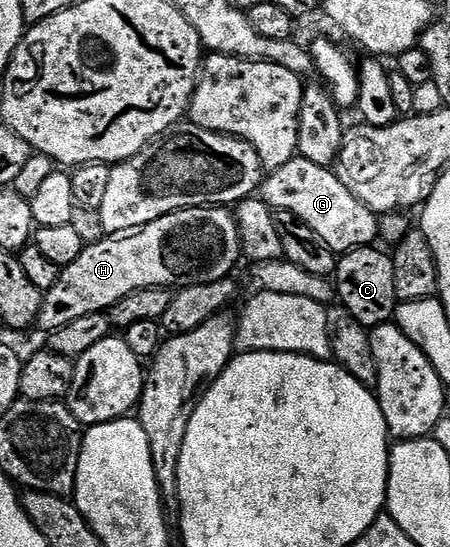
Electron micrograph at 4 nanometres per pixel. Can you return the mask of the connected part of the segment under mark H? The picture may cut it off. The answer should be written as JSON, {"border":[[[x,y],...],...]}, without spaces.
{"border":[[[188,207],[175,213],[167,213],[167,217],[159,217],[159,221],[151,221],[139,231],[126,233],[120,237],[106,237],[100,239],[98,243],[91,243],[85,246],[79,253],[79,257],[75,257],[75,261],[71,261],[71,265],[67,265],[61,269],[59,281],[55,281],[53,288],[44,292],[45,300],[41,306],[41,312],[37,318],[36,326],[38,328],[42,327],[45,333],[52,333],[55,329],[63,329],[63,325],[67,325],[71,321],[79,321],[79,317],[87,317],[87,313],[108,312],[110,307],[114,307],[116,303],[123,301],[123,297],[127,297],[136,291],[151,289],[152,287],[180,289],[190,287],[191,285],[207,285],[211,281],[227,279],[234,274],[232,271],[236,269],[237,262],[242,262],[242,259],[241,238],[239,237],[239,229],[237,228],[237,217],[232,210],[224,207]]]}

